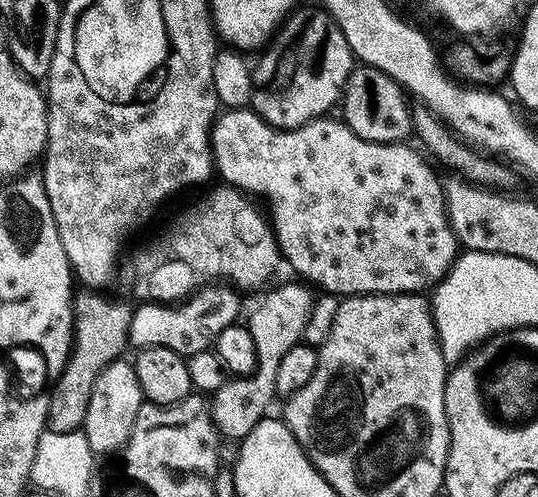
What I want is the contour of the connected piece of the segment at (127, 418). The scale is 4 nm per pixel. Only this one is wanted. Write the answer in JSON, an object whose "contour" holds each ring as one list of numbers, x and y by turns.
{"contour":[[117,359,111,362,98,375,88,403,82,432,86,435,93,454,96,455,112,452,115,454,123,448,132,434,137,413,144,404,137,373,133,370,131,362,123,360]]}

